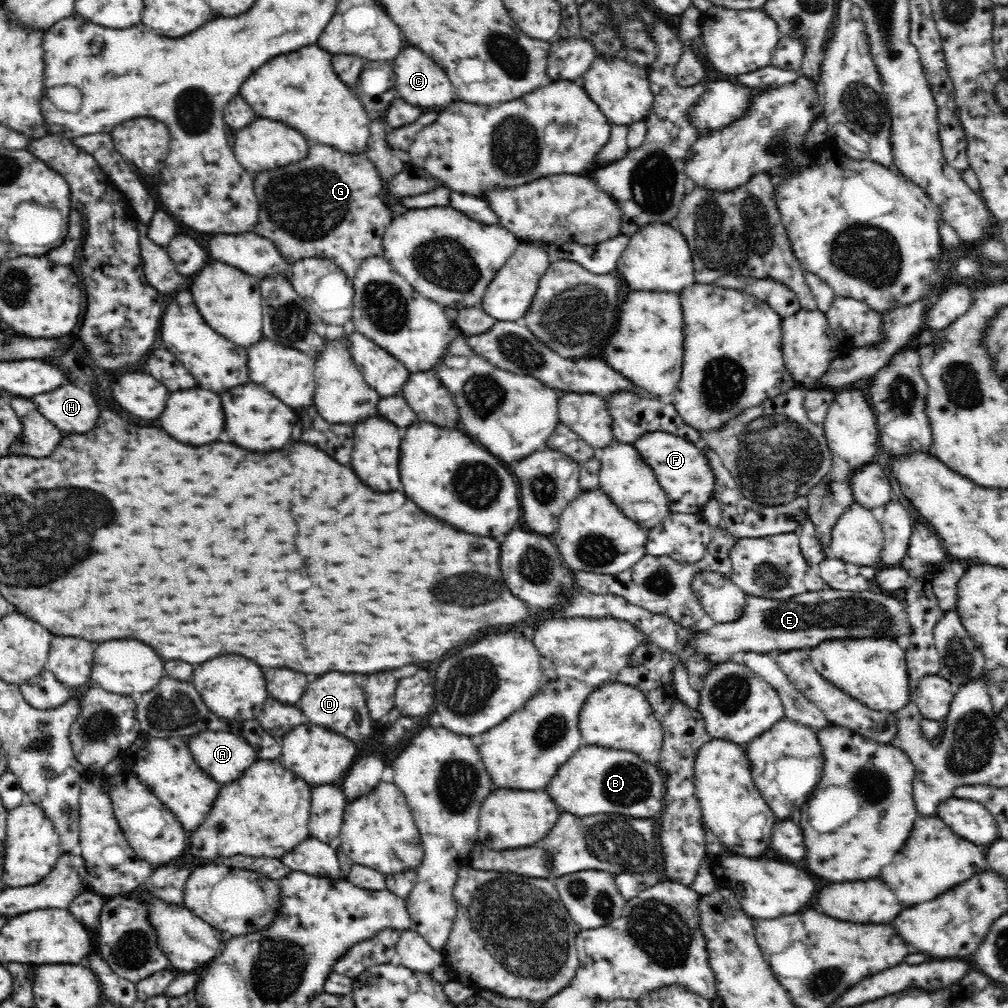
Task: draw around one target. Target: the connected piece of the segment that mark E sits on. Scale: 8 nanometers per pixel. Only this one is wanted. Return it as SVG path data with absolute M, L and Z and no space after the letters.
M828 588L798 594L788 600L770 600L746 594L746 608L738 620L717 623L705 631L698 631L689 640L689 646L717 664L742 651L808 650L834 638L889 638L905 642L910 634L912 628L904 602L886 592L850 592Z

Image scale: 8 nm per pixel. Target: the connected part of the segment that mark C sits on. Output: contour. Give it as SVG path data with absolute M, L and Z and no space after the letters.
M412 46L404 47L402 52L392 60L390 66L396 72L396 90L398 90L400 98L404 98L408 104L428 108L430 106L446 106L456 100L454 88L448 80L448 76L444 74L444 70L440 66L436 66L436 62L432 62L420 50L416 50Z

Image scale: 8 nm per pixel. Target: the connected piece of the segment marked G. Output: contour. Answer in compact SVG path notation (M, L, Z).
M312 144L308 154L298 162L262 170L254 176L254 192L258 198L259 216L253 232L272 241L286 261L294 263L302 258L330 259L351 279L364 258L383 256L382 236L394 216L385 203L390 197L398 199L406 210L448 206L450 189L438 187L416 196L400 197L389 192L388 180L383 182L375 164L365 155L346 154L324 144Z

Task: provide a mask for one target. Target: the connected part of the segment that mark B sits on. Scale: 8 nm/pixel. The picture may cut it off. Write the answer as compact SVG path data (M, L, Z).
M584 745L558 770L546 792L564 812L574 816L616 813L634 818L659 816L664 808L665 776L659 766L650 765L642 757L628 750Z

